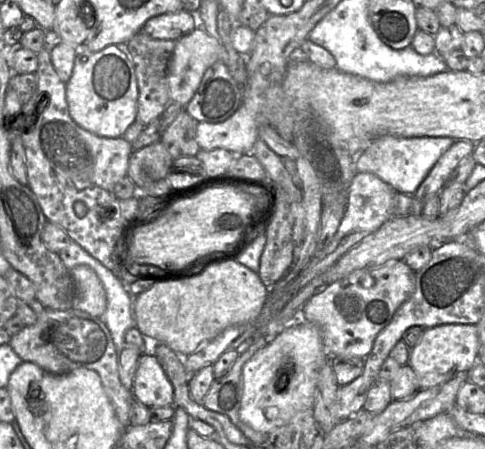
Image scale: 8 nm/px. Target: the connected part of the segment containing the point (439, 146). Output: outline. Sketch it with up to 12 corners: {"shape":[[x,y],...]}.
{"shape":[[380,136],[355,157],[396,192],[413,195],[455,141]]}

